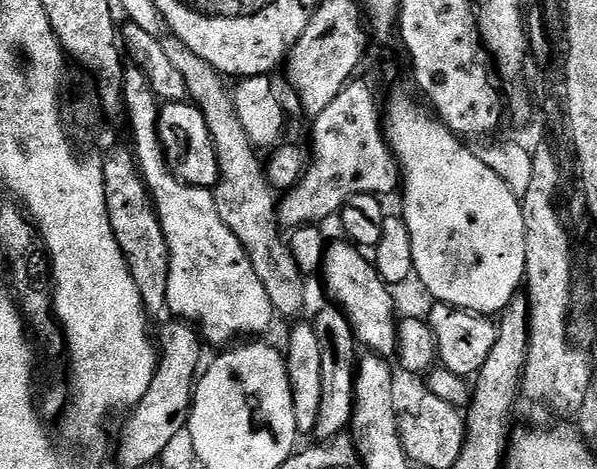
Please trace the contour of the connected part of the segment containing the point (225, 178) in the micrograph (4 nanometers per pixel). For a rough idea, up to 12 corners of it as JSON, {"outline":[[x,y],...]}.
{"outline":[[176,36],[161,44],[206,118],[222,222],[273,311],[300,313],[305,277],[278,198],[223,75]]}

